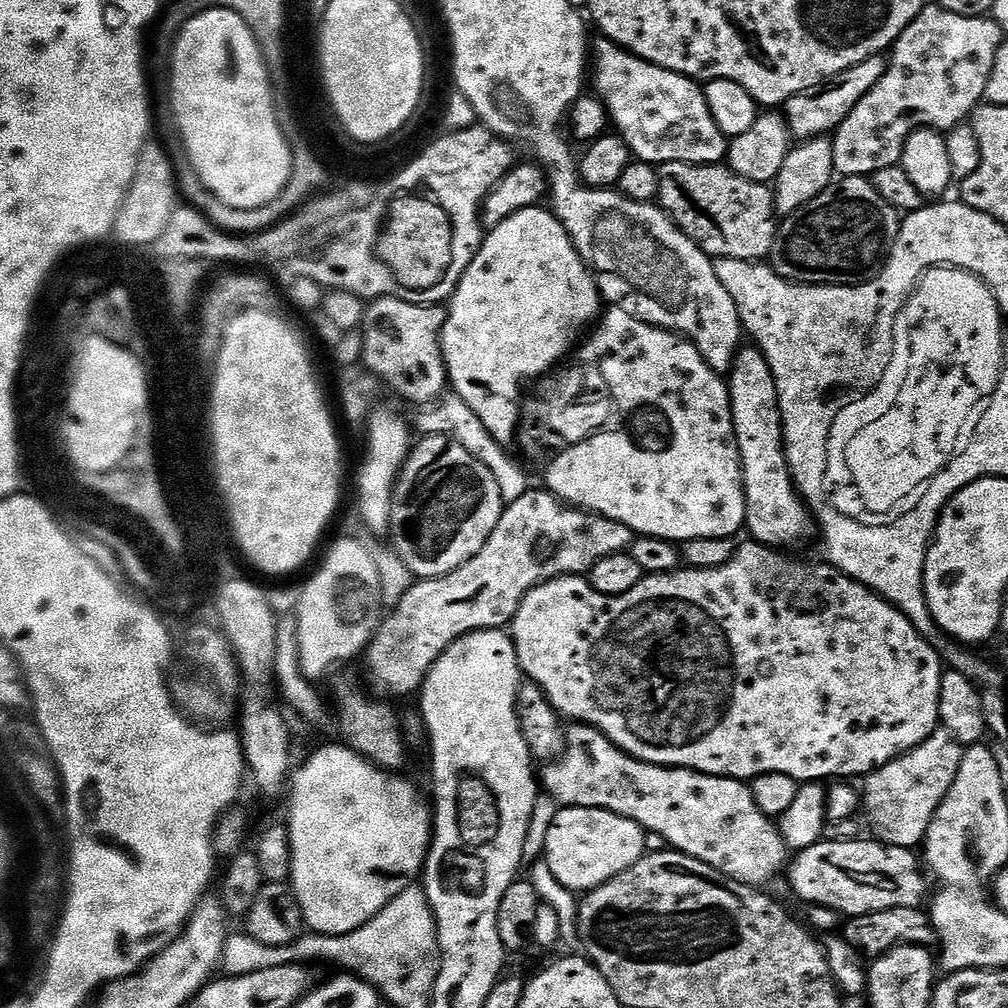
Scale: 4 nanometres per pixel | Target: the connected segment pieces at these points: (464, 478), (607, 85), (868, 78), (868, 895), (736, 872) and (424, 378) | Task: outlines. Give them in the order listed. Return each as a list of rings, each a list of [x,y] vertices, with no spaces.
[[[421,435],[413,443],[408,459],[392,486],[392,509],[388,523],[391,547],[404,560],[413,577],[433,580],[436,576],[445,576],[470,562],[470,558],[486,546],[486,538],[494,534],[494,526],[498,526],[505,507],[502,490],[494,474],[490,474],[490,470],[486,470],[484,463],[470,454],[466,446],[458,443],[453,436]]]
[[[597,39],[590,48],[590,84],[595,95],[604,101],[611,127],[628,143],[628,151],[635,159],[657,166],[666,162],[687,164],[718,164],[727,157],[729,141],[714,122],[703,87],[689,76],[666,70],[654,62],[646,62],[632,52],[617,46],[613,40]]]
[[[883,55],[871,56],[869,60],[858,62],[858,66],[850,66],[850,70],[842,70],[842,74],[834,74],[816,88],[794,94],[794,98],[782,105],[782,115],[789,133],[800,142],[835,133],[850,110],[858,106],[858,102],[876,85],[878,78],[882,78],[887,68],[888,61]]]
[[[824,838],[814,846],[799,849],[791,857],[790,863],[786,868],[788,884],[792,887],[793,894],[798,899],[804,900],[803,903],[805,905],[821,904],[822,906],[830,906],[830,910],[840,913],[841,917],[844,918],[865,916],[866,914],[874,914],[882,910],[894,910],[895,908],[921,907],[929,895],[929,877],[922,867],[921,857],[910,848],[899,848],[898,846],[882,844],[875,838],[860,839]]]
[[[573,723],[571,727],[566,732],[567,747],[564,752],[555,762],[545,763],[544,772],[542,768],[543,791],[557,805],[565,808],[601,808],[622,818],[630,818],[645,833],[657,832],[668,843],[665,845],[671,846],[675,851],[698,858],[723,876],[743,884],[768,886],[764,884],[770,883],[779,872],[781,875],[789,859],[790,849],[781,838],[773,817],[758,810],[758,802],[754,802],[752,789],[745,781],[691,772],[688,768],[663,768],[661,764],[647,764],[630,753],[623,752],[597,728],[578,723]]]
[[[389,296],[371,301],[364,309],[362,323],[363,367],[368,367],[402,399],[415,406],[428,406],[439,401],[450,384],[444,351],[440,348],[445,315],[443,307],[411,304]]]

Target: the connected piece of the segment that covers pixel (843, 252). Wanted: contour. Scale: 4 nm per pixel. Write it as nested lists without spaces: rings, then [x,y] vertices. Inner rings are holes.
[[[846,176],[779,221],[770,263],[779,276],[797,284],[838,284],[845,278],[863,277],[864,268],[868,274],[875,273],[897,231],[898,213],[878,194],[871,179]],[[860,260],[864,260],[864,268]]]

